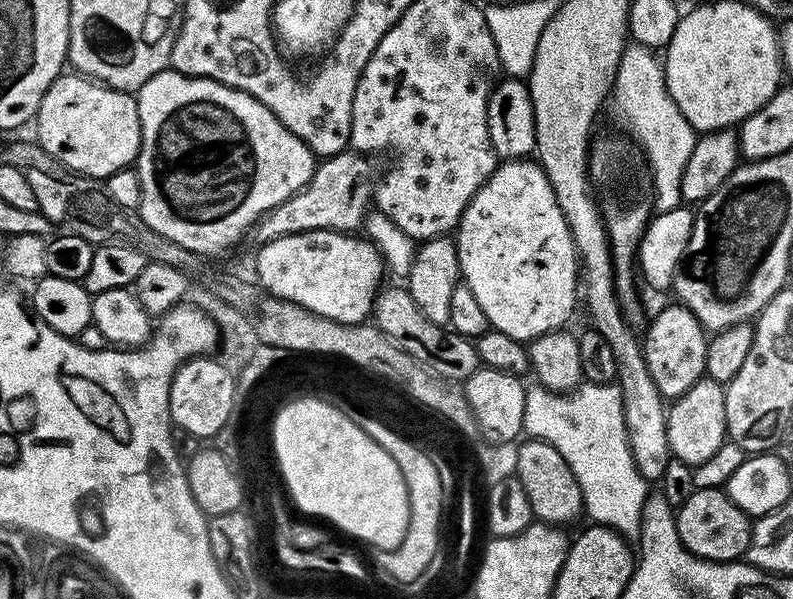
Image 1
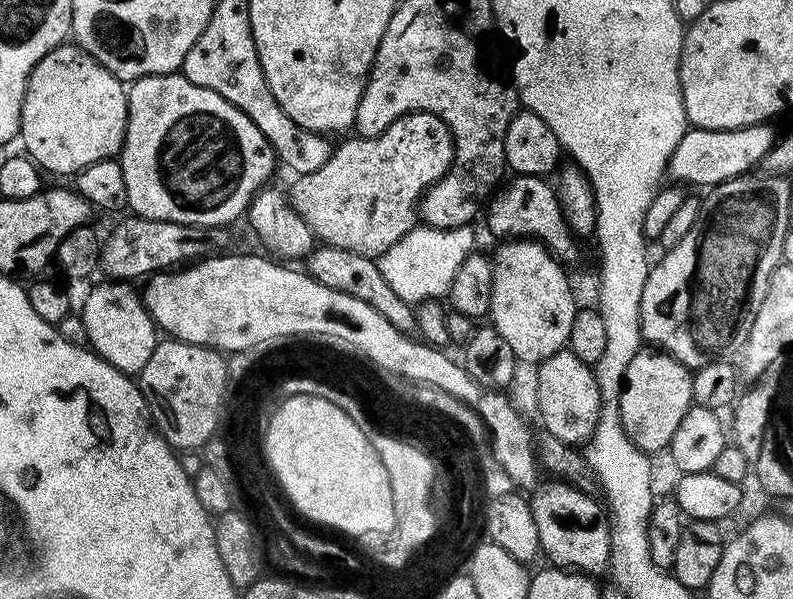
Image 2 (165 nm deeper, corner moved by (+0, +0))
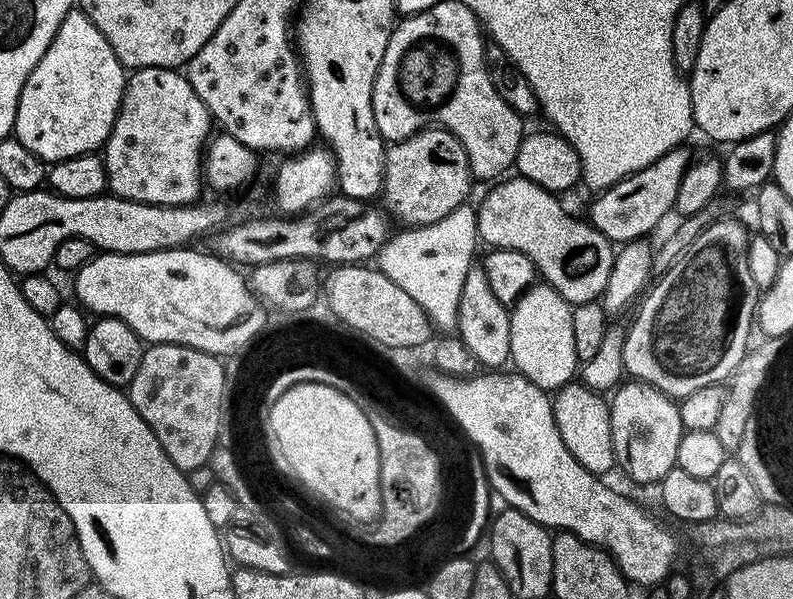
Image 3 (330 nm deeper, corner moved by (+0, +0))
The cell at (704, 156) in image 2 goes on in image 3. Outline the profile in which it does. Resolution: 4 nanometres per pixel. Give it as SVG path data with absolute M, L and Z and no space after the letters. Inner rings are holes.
M684 146L671 148L650 166L620 180L612 188L603 189L597 195L600 197L592 204L591 225L616 246L626 245L631 240L645 239L658 226L659 219L667 211L675 209L678 186L690 163L686 149Z

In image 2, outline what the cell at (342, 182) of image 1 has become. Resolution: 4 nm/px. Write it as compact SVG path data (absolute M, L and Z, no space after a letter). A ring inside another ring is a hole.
M407 112L405 116L400 116L394 122L390 122L390 126L386 126L386 130L382 130L377 136L357 135L355 139L344 140L340 145L337 143L332 157L324 165L318 166L318 170L314 170L305 176L296 176L293 179L292 196L290 192L290 203L293 210L304 219L306 226L317 241L323 242L330 248L354 250L354 254L379 258L386 250L390 249L390 246L394 246L403 235L407 234L412 228L417 227L420 199L423 198L424 193L428 191L430 185L438 183L448 173L448 167L452 165L456 147L452 141L452 132L446 126L444 117L435 116L433 112Z

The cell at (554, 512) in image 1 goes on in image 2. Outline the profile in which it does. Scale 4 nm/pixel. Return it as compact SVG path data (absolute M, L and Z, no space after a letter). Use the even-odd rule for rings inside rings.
M541 483L528 500L543 559L548 559L545 561L551 567L582 572L593 578L599 577L599 572L607 573L612 549L612 526L605 505L599 499L596 501L595 495L569 484L548 483L552 484Z

